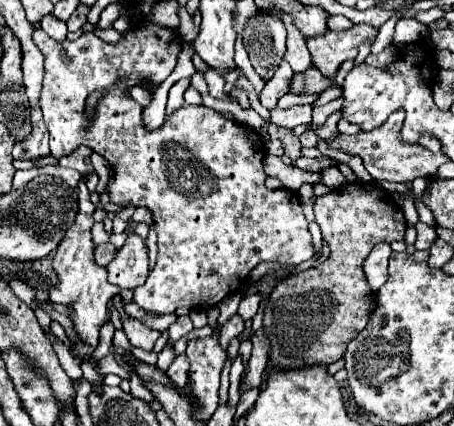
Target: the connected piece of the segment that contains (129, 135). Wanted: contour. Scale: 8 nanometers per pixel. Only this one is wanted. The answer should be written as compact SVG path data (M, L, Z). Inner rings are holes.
M143 21L143 25L131 29L119 43L111 45L101 41L93 31L83 33L77 41L57 43L41 27L37 27L33 41L45 55L41 109L45 125L51 133L51 155L63 157L79 145L91 147L95 153L105 157L115 171L115 183L109 185L111 203L147 207L153 213L153 223L159 235L159 253L147 281L133 291L133 301L141 309L165 315L173 313L177 307L215 307L227 295L235 293L259 263L275 261L281 265L299 265L313 257L313 241L307 227L309 223L303 215L299 197L289 189L271 191L265 187L265 145L259 133L241 127L235 119L229 119L205 105L187 103L153 133L147 133L141 125L141 107L127 99L125 91L139 85L143 79L151 79L153 83L165 81L169 71L175 69L182 48L177 31ZM63 53L71 57L71 63L63 61ZM95 89L105 89L107 95L101 99L95 119L87 121L83 113L85 99Z

